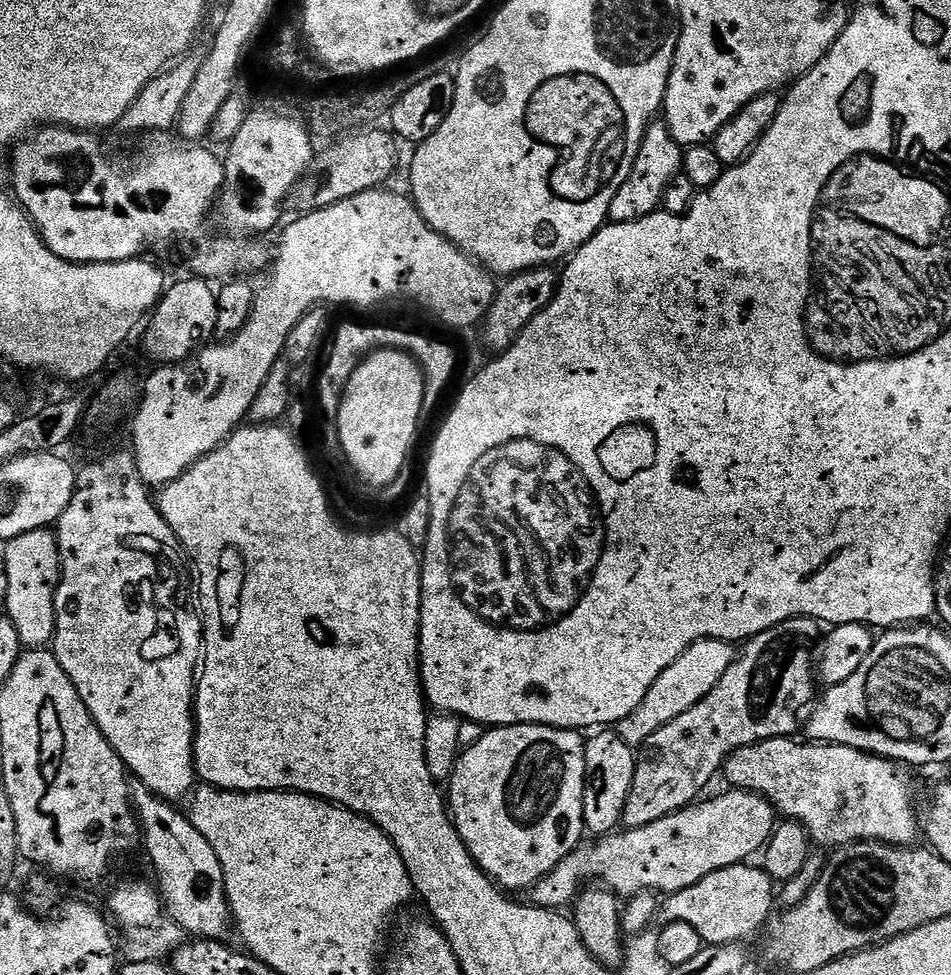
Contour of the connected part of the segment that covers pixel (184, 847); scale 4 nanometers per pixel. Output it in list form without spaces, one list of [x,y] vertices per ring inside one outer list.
[[[137,783],[135,787],[131,789],[132,794],[132,806],[136,809],[136,814],[140,822],[140,831],[142,833],[142,848],[148,851],[148,856],[152,859],[152,864],[156,867],[156,876],[160,879],[160,884],[158,883],[158,890],[162,895],[162,904],[166,909],[167,915],[171,917],[171,920],[175,922],[178,926],[182,927],[196,938],[203,938],[205,940],[218,940],[223,941],[225,939],[224,935],[227,934],[228,928],[230,932],[230,925],[233,923],[232,912],[228,906],[228,898],[226,892],[226,886],[224,885],[222,864],[218,860],[217,854],[214,852],[214,847],[194,828],[191,824],[189,817],[179,812],[177,805],[170,800],[164,800],[160,796],[154,795],[154,793],[144,784]]]

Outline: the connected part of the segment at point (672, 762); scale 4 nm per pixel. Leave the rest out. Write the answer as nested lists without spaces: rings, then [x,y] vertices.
[[[797,618],[747,641],[730,670],[722,674],[722,682],[698,706],[690,706],[686,714],[678,714],[674,722],[666,722],[662,730],[646,738],[639,749],[634,782],[626,798],[623,827],[650,826],[650,822],[688,807],[718,776],[734,750],[779,736],[795,737],[795,732],[802,728],[799,712],[803,713],[813,703],[818,692],[814,673],[821,640],[822,628],[817,621]]]

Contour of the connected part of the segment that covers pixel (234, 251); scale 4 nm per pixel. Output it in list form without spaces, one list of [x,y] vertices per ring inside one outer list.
[[[44,126],[39,130],[33,131],[27,138],[21,139],[15,145],[14,151],[10,156],[10,177],[12,176],[12,188],[15,199],[21,208],[28,213],[32,223],[36,225],[40,237],[44,239],[45,246],[58,258],[69,260],[71,264],[113,264],[119,260],[135,260],[143,257],[147,248],[168,248],[173,244],[180,248],[182,255],[188,259],[188,268],[193,277],[213,278],[212,276],[224,276],[230,274],[248,274],[244,272],[256,272],[259,268],[267,269],[270,264],[270,252],[260,245],[261,241],[256,238],[240,238],[233,242],[223,235],[208,236],[208,228],[204,223],[209,223],[210,213],[214,207],[214,201],[220,194],[220,189],[224,186],[224,160],[216,157],[208,148],[204,146],[185,146],[179,139],[171,140],[168,134],[152,134],[140,144],[141,152],[133,160],[115,160],[112,156],[104,153],[104,148],[100,145],[100,140],[95,131],[77,130],[63,126]]]

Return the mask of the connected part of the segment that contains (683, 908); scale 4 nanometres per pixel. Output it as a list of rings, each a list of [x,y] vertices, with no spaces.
[[[751,863],[726,866],[714,874],[706,874],[694,886],[686,886],[686,890],[678,890],[663,901],[658,916],[664,924],[686,922],[686,926],[694,926],[704,940],[705,945],[738,944],[748,939],[763,926],[772,912],[774,904],[774,881],[763,867],[751,868]]]

